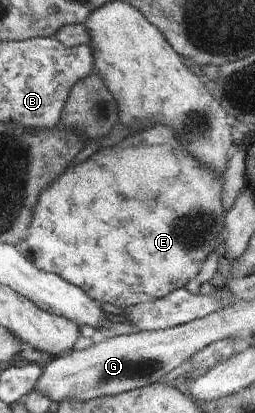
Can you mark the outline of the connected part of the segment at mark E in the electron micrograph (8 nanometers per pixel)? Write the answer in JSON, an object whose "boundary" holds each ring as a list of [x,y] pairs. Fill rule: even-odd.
{"boundary":[[[161,124],[151,126],[149,130],[143,132],[135,132],[129,138],[117,142],[111,148],[101,148],[97,150],[91,158],[87,158],[81,164],[71,166],[67,172],[63,172],[55,182],[51,182],[37,199],[37,204],[33,208],[33,218],[28,226],[27,244],[31,247],[33,255],[33,264],[42,271],[61,276],[63,280],[79,286],[87,296],[91,296],[97,302],[109,302],[117,308],[125,308],[125,306],[133,306],[139,302],[147,302],[149,298],[163,298],[166,294],[173,290],[184,287],[189,280],[192,280],[199,274],[201,264],[209,254],[216,250],[222,241],[223,216],[226,216],[223,210],[223,202],[221,202],[221,175],[207,170],[205,166],[201,166],[197,162],[197,158],[193,158],[191,154],[187,156],[185,152],[177,152],[169,142],[163,142],[163,134]]]}

